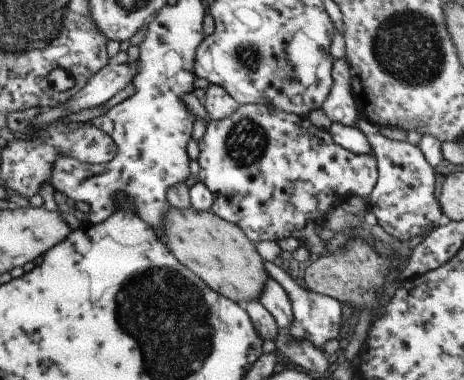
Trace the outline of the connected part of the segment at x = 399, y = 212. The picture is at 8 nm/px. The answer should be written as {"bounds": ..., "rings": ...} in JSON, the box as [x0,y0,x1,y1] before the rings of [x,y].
{"bounds":[355,111,443,242],"rings":[[[359,111],[355,127],[366,135],[377,158],[377,181],[371,196],[366,198],[370,211],[377,216],[377,224],[382,226],[390,236],[402,242],[423,235],[428,228],[432,230],[438,227],[443,212],[439,202],[434,198],[436,174],[420,147],[387,139],[380,134],[379,127],[362,116]]]}

